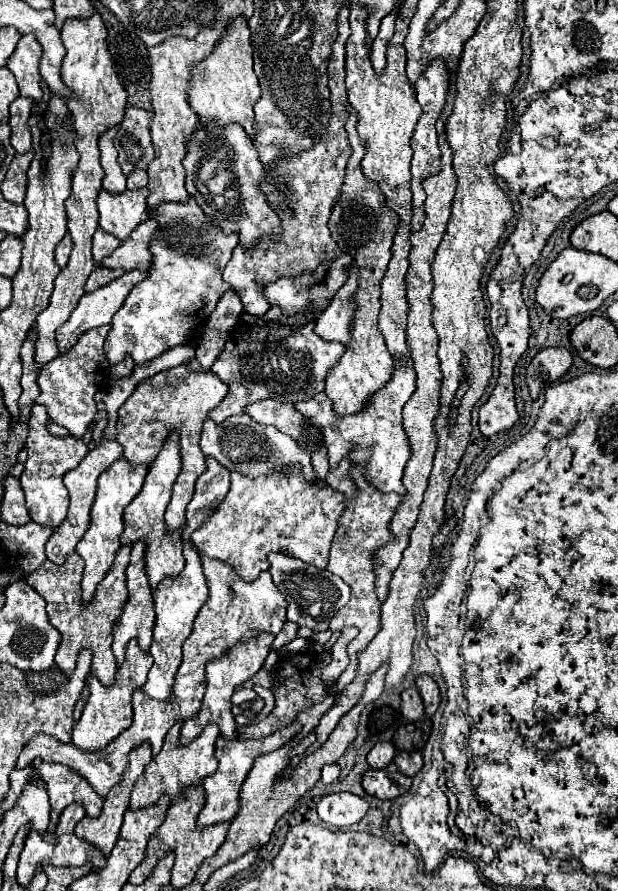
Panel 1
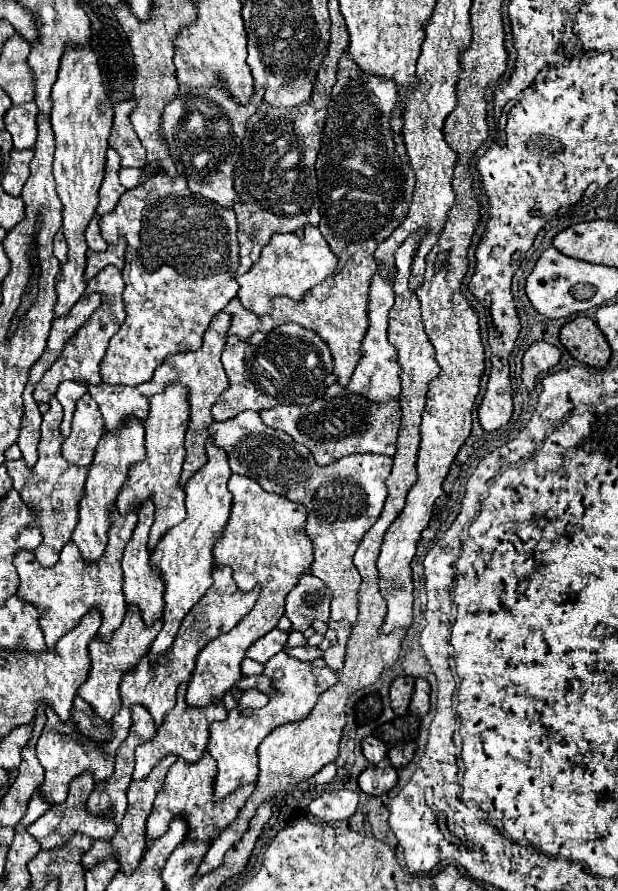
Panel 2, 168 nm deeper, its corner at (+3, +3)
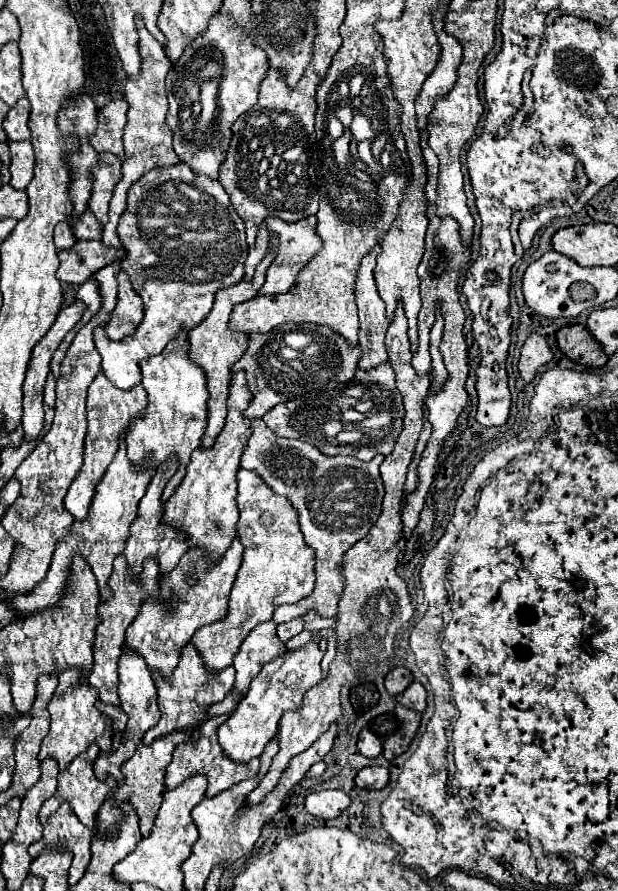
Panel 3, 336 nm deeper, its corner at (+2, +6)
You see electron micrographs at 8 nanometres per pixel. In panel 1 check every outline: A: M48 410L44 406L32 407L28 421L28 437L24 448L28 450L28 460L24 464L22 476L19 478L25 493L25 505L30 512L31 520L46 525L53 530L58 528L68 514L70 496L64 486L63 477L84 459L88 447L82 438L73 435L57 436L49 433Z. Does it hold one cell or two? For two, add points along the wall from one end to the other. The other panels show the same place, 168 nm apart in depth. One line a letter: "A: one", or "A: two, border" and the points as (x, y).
A: one

